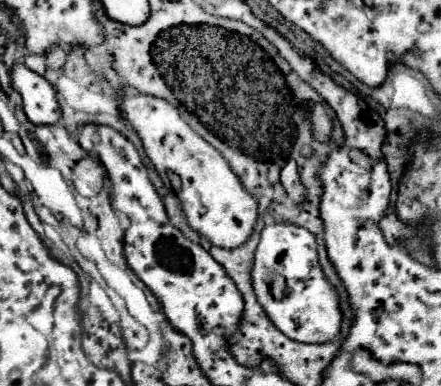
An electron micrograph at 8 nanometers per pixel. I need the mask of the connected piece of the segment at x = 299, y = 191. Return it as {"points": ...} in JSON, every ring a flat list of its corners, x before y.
{"points":[[290,158,282,170,280,170,280,184,284,186,286,194,296,202,300,204,304,198,306,198,306,190,304,186,300,184,300,178,298,178,298,172,296,172,296,162]]}

